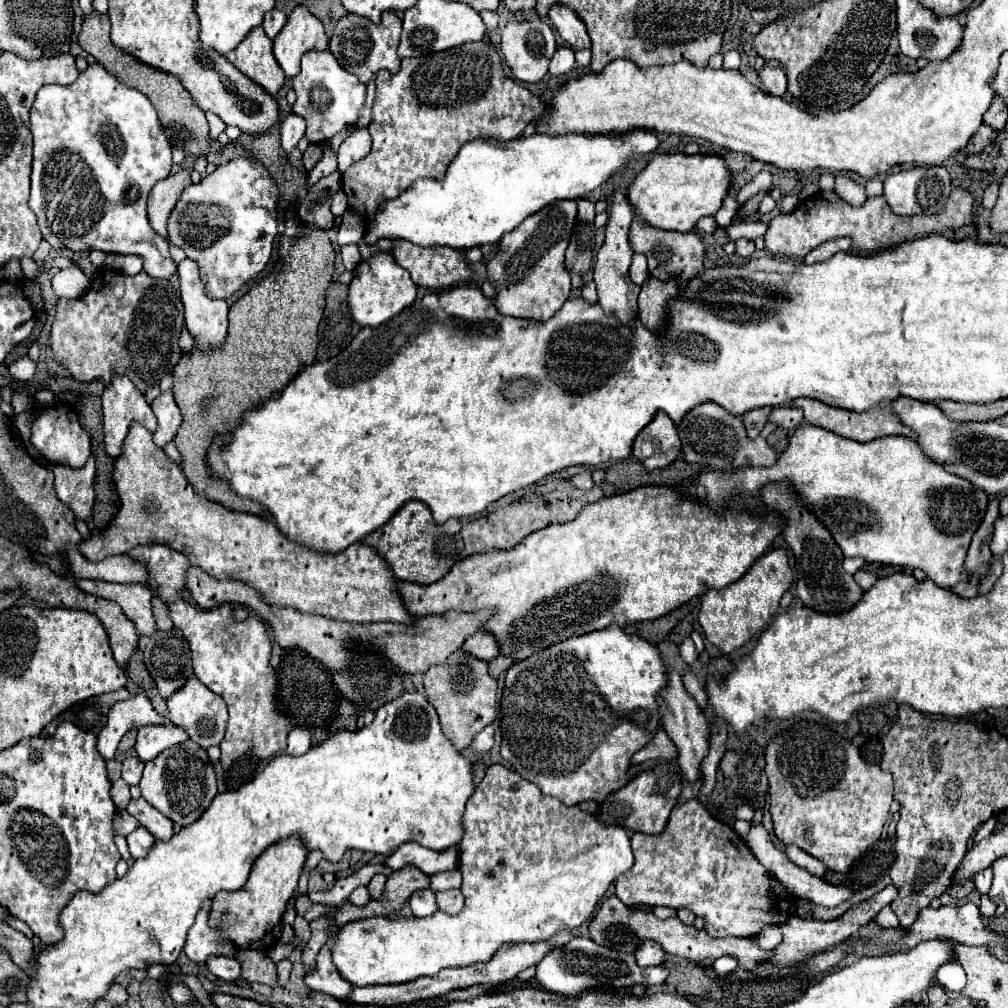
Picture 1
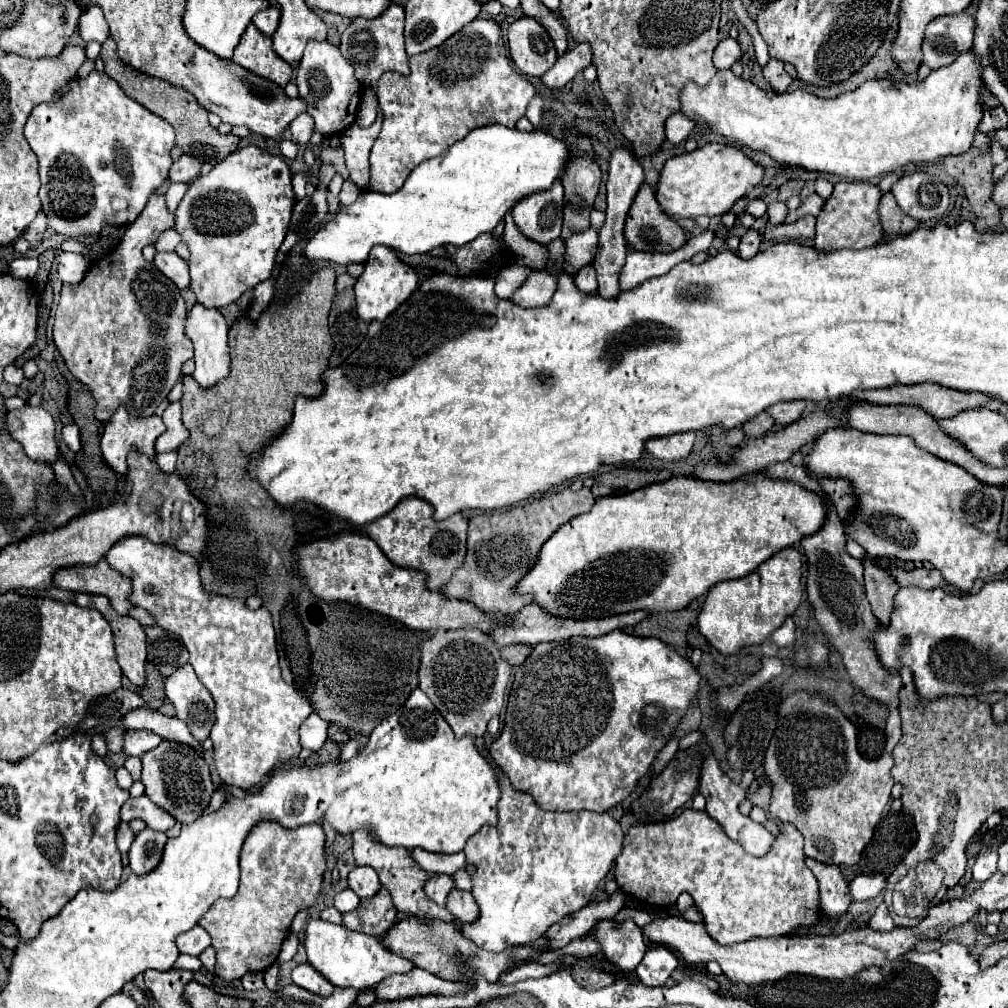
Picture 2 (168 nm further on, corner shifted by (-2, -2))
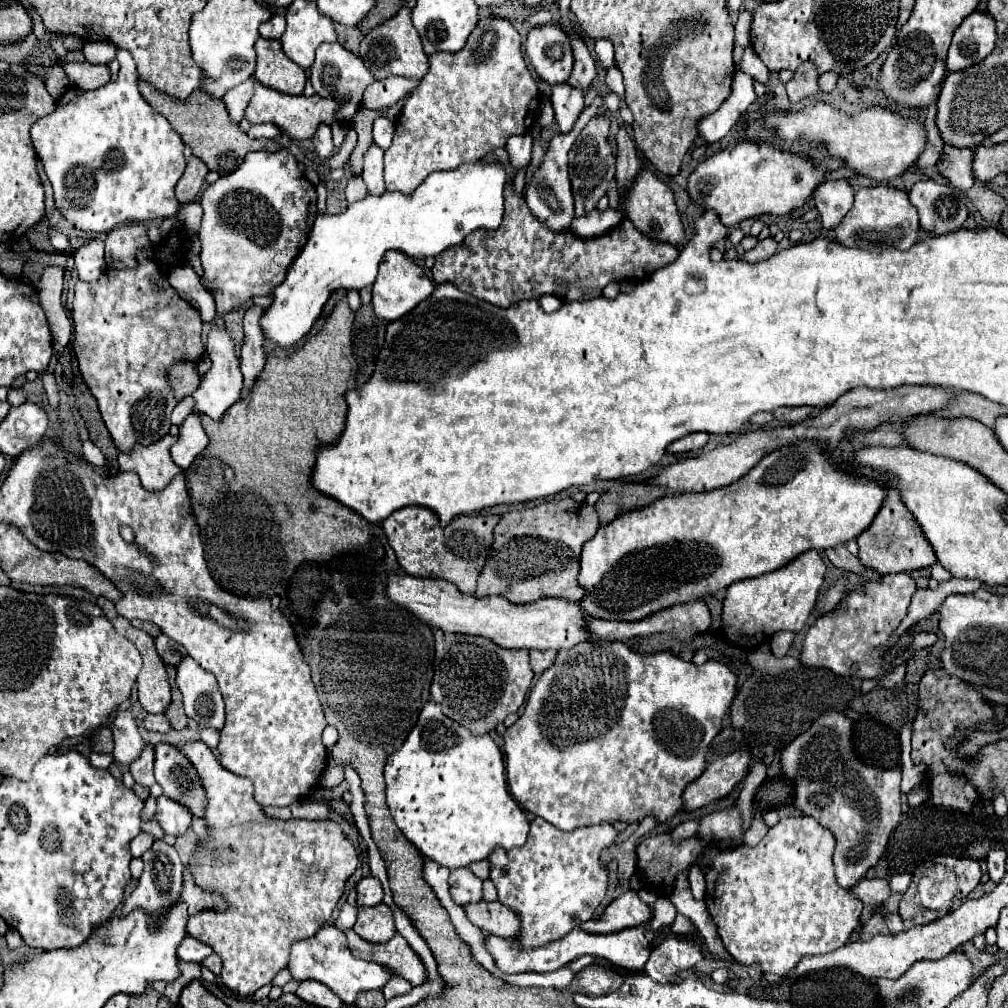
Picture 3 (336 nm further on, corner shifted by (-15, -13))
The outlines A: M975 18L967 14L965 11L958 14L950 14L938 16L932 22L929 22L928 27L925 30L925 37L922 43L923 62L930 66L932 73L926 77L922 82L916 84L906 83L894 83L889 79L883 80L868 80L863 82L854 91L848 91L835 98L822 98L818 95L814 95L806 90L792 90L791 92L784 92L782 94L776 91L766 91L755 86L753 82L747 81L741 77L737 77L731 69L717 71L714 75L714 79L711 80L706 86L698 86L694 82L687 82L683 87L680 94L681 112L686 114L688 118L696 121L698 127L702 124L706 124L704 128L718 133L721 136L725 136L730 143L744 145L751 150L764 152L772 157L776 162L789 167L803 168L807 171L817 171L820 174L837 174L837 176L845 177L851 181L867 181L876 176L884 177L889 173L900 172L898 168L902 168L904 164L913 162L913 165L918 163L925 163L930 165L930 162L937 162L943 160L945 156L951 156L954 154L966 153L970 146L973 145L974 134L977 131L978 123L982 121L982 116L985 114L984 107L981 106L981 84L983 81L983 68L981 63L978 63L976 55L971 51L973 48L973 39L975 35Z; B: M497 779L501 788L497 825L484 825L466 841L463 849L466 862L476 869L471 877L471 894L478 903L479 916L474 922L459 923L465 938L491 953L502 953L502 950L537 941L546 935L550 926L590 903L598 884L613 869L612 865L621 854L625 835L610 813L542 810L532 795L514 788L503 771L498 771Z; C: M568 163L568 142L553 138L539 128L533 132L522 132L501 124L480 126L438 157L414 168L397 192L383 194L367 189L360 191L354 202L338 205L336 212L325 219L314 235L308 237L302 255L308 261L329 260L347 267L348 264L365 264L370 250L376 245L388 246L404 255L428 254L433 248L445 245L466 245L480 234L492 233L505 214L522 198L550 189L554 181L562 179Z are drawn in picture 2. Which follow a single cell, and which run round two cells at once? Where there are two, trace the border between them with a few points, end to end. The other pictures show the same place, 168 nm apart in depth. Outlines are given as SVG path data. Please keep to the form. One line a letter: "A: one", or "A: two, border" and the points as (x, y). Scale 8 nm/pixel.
A: two, border (970, 51), (964, 51), (948, 65), (932, 70)
B: one
C: one

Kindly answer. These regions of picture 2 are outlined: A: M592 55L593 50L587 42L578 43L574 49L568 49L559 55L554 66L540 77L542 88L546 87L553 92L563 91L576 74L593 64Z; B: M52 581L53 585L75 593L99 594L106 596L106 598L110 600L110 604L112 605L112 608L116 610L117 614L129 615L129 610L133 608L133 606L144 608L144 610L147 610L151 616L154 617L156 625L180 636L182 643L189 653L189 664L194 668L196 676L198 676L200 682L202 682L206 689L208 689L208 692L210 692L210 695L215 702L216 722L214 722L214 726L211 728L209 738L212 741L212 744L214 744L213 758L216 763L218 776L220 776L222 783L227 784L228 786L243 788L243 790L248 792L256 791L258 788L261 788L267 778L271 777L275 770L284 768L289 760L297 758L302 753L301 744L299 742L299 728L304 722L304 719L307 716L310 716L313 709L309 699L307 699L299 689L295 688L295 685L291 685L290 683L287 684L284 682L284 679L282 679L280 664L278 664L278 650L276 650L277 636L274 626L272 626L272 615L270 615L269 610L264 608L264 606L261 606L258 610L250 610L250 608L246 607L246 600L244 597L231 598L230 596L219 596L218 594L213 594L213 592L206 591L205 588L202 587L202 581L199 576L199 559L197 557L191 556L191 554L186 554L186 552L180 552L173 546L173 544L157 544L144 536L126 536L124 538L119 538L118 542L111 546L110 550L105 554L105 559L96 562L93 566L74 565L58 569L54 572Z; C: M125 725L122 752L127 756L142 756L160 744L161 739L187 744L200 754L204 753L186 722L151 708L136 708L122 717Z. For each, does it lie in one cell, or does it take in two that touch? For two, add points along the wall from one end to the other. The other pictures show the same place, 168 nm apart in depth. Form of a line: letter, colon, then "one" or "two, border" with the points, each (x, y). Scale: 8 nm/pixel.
A: one
B: two, border (105, 558), (113, 569), (130, 580), (128, 600), (133, 605)
C: two, border (125, 729), (149, 729), (161, 738)

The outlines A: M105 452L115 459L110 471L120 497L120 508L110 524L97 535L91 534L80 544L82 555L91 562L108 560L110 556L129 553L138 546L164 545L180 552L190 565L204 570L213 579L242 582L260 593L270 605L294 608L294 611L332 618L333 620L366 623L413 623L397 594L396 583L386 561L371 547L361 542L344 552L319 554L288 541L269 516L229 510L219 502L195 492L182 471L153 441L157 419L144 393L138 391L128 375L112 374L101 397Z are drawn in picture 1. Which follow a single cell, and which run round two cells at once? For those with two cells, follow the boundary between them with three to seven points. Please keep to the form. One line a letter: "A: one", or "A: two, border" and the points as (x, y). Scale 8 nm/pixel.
A: two, border (152, 433), (141, 423), (133, 422), (127, 429), (122, 447), (115, 459)

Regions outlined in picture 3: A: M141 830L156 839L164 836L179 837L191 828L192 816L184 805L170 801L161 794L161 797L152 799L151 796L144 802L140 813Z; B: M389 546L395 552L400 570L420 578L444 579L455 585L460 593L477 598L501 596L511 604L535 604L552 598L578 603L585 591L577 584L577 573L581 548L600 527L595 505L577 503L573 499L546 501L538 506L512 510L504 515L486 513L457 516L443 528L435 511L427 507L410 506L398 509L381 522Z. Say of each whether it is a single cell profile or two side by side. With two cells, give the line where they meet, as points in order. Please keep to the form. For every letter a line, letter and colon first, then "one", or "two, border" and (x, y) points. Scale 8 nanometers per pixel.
A: two, border (156, 800), (155, 820), (165, 835)
B: two, border (500, 517), (492, 530), (492, 541), (478, 575), (474, 594)

